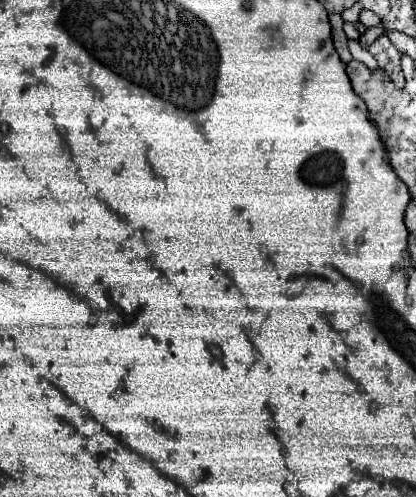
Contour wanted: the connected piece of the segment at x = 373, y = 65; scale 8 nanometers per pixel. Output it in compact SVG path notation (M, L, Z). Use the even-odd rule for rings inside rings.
M350 40L350 42L348 42L348 48L350 48L350 54L352 54L352 58L354 58L354 60L358 60L358 62L366 64L370 70L376 70L376 68L378 68L376 58L374 58L366 48L362 48L358 40Z

